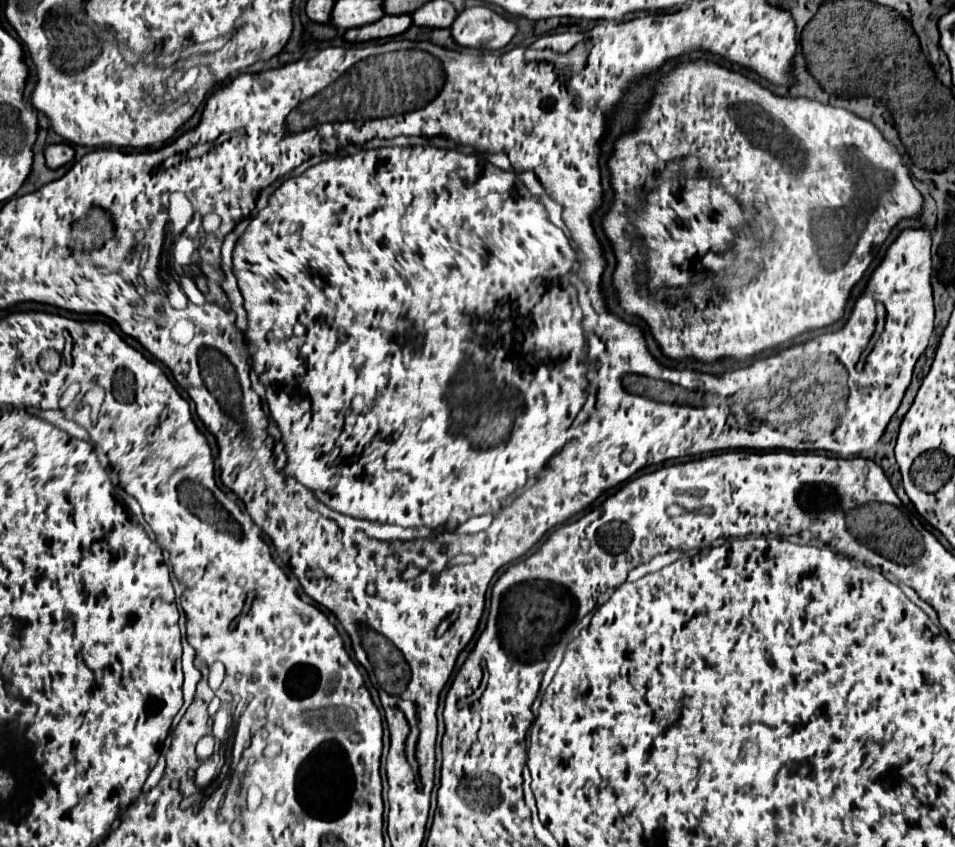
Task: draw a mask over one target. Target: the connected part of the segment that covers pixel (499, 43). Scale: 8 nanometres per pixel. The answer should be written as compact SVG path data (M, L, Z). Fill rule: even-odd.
M488 6L466 8L450 26L454 40L468 48L504 48L518 32L518 24Z

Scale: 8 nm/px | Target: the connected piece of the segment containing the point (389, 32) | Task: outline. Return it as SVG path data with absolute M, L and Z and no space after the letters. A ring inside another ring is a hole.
M386 14L386 16L380 18L378 22L372 22L372 24L366 24L366 26L348 30L348 32L346 32L346 40L350 40L350 42L368 42L368 40L376 40L376 38L398 36L398 34L402 34L410 24L412 24L410 14L398 14L398 16Z

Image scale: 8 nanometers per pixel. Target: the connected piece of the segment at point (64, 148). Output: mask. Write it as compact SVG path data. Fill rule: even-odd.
M50 144L44 150L44 158L46 158L46 166L56 170L74 158L74 148L70 144Z

